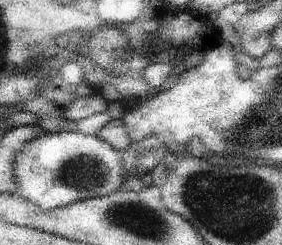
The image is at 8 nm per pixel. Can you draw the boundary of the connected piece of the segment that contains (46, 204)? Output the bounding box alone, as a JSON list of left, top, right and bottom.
[16,132,127,210]

